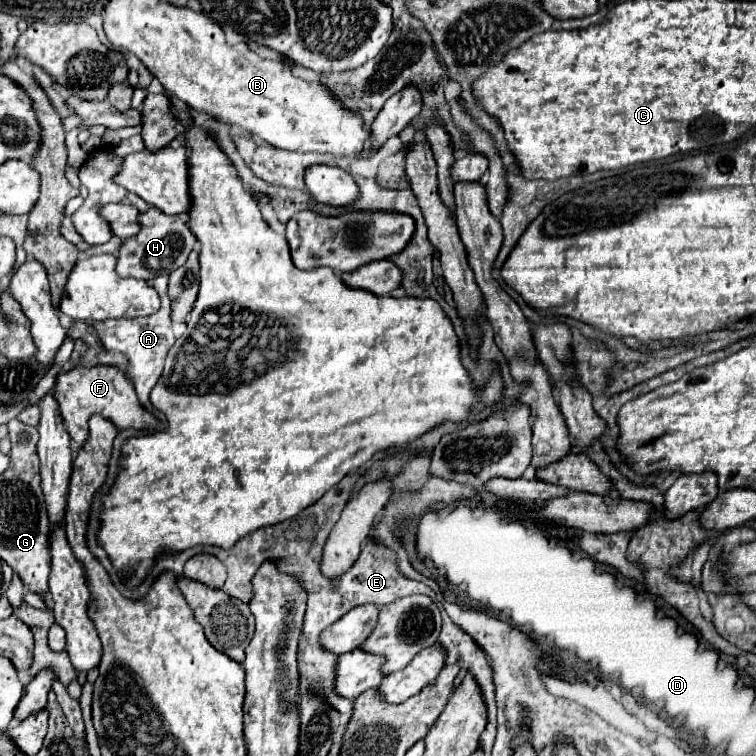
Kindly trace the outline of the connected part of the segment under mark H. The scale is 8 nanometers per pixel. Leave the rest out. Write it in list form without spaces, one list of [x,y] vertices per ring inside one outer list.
[[[151,207],[149,211],[139,215],[139,233],[131,239],[125,239],[119,247],[119,255],[117,255],[117,267],[115,271],[123,277],[135,277],[135,279],[143,279],[147,283],[151,283],[155,277],[159,277],[159,273],[171,273],[177,267],[181,267],[193,245],[195,245],[195,237],[191,235],[189,227],[185,223],[181,223],[181,217],[171,217],[171,215],[163,215],[163,211]]]

